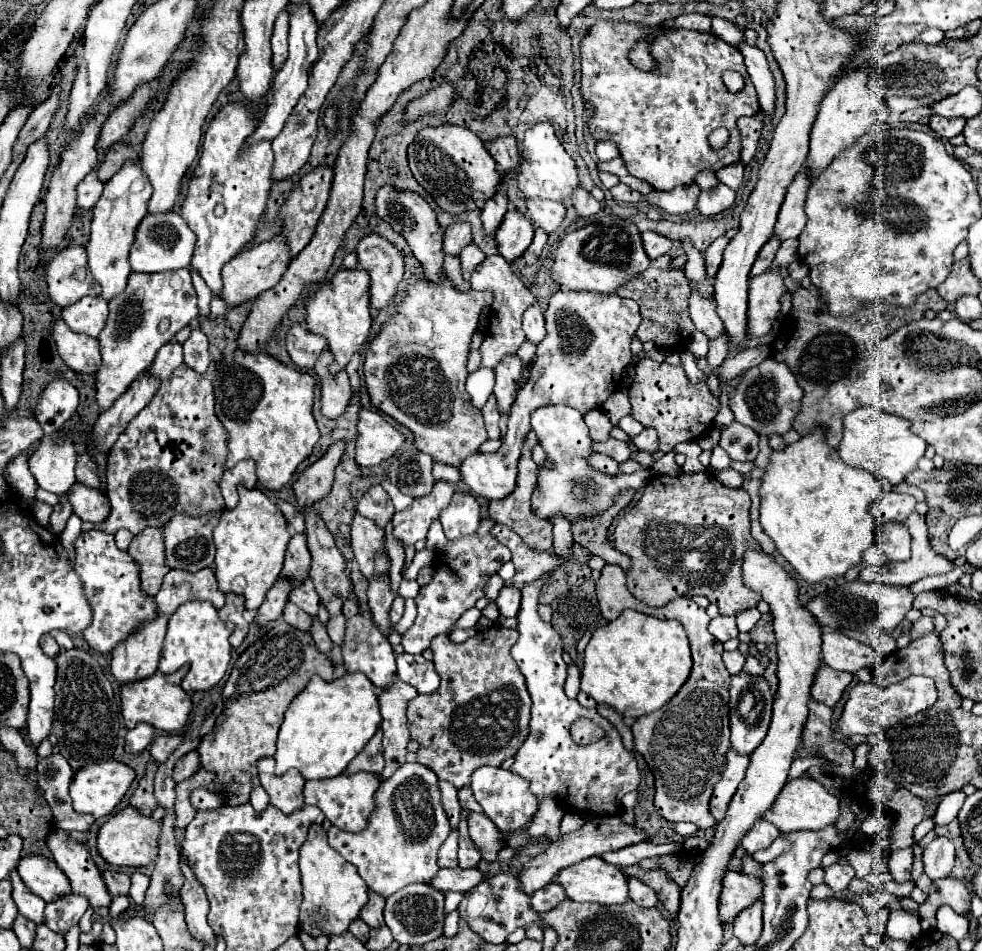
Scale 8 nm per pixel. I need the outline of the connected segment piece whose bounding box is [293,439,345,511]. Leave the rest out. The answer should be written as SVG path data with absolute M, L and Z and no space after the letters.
M339 439L327 449L327 453L317 463L313 463L301 473L301 477L293 485L299 511L303 511L305 505L317 503L325 495L329 495L331 485L333 485L333 475L335 475L337 465L343 459L343 453L345 453L345 441Z

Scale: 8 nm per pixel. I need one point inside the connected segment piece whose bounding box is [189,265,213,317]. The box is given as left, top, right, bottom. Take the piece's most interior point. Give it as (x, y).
(205, 295)

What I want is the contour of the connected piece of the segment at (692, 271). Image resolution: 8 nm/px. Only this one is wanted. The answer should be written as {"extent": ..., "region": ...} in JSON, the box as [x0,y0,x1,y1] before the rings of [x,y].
{"extent":[681,241,713,297],"region":[[[681,241],[681,247],[687,253],[687,265],[683,267],[691,289],[695,289],[701,297],[711,297],[713,295],[713,281],[705,273],[703,265],[703,253],[697,251],[689,241]]]}

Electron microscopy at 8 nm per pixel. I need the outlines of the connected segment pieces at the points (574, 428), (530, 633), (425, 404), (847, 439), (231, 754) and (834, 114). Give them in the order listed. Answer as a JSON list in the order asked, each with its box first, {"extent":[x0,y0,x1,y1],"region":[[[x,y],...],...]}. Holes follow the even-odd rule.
[{"extent":[531,405,651,523],"region":[[[549,405],[549,407],[539,407],[537,411],[533,411],[531,415],[531,427],[537,433],[537,439],[541,443],[541,447],[547,453],[547,465],[539,467],[537,473],[537,487],[533,491],[531,497],[531,505],[533,505],[533,513],[545,521],[551,521],[555,515],[563,515],[569,523],[575,523],[577,519],[589,519],[595,515],[601,515],[603,511],[607,511],[609,507],[615,505],[615,499],[621,491],[625,489],[641,489],[647,485],[651,471],[635,471],[635,473],[619,473],[619,475],[607,475],[601,473],[599,469],[589,465],[589,457],[595,453],[593,449],[593,439],[589,437],[589,427],[583,421],[583,415],[579,411],[575,411],[573,407],[567,405]]]},{"extent":[509,571,639,817],"region":[[[551,571],[521,589],[521,609],[517,613],[519,639],[511,649],[521,673],[525,675],[531,695],[531,731],[515,755],[515,763],[509,771],[529,781],[531,793],[541,803],[545,797],[555,797],[567,813],[579,817],[607,817],[623,813],[621,797],[639,787],[639,771],[635,757],[623,747],[619,731],[597,713],[597,709],[585,709],[577,701],[567,699],[563,693],[563,681],[567,679],[567,665],[563,661],[563,647],[559,633],[545,623],[539,613],[541,587],[551,579]],[[587,717],[605,729],[605,737],[593,745],[579,745],[571,739],[569,727],[575,719]]]},{"extent":[365,279,491,467],"region":[[[443,279],[441,283],[415,281],[413,285],[409,285],[409,291],[401,299],[397,311],[381,327],[381,333],[375,337],[365,357],[365,383],[371,403],[401,425],[409,427],[415,435],[417,449],[431,455],[433,463],[461,467],[461,463],[469,455],[477,453],[479,445],[487,441],[483,415],[469,403],[469,393],[465,391],[465,363],[469,355],[469,343],[485,305],[491,305],[487,291],[461,293],[453,289],[447,279]]]},{"extent":[839,407,927,485],"region":[[[861,407],[849,415],[843,417],[843,439],[839,443],[839,457],[843,463],[849,463],[851,467],[867,469],[875,477],[887,479],[891,485],[897,485],[909,475],[919,459],[925,453],[927,443],[909,431],[909,421],[901,419],[897,415],[889,415],[885,411],[877,411],[873,407]]]},{"extent":[201,617,333,805],"region":[[[281,617],[273,627],[235,661],[223,687],[223,713],[211,733],[201,737],[201,767],[215,773],[213,791],[225,793],[225,805],[249,803],[249,793],[259,787],[257,761],[275,755],[275,739],[289,703],[301,693],[313,675],[333,679],[333,663],[321,655],[309,633],[289,627]]]},{"extent":[807,71,889,183],"region":[[[855,71],[851,75],[843,75],[837,79],[837,83],[831,87],[829,95],[821,103],[821,111],[817,115],[817,121],[811,131],[811,149],[807,157],[807,171],[809,171],[809,181],[813,183],[827,167],[829,163],[841,155],[841,151],[849,149],[855,145],[855,141],[871,131],[877,123],[887,121],[889,111],[885,107],[885,99],[869,91],[867,87],[867,77],[869,71]]]}]

